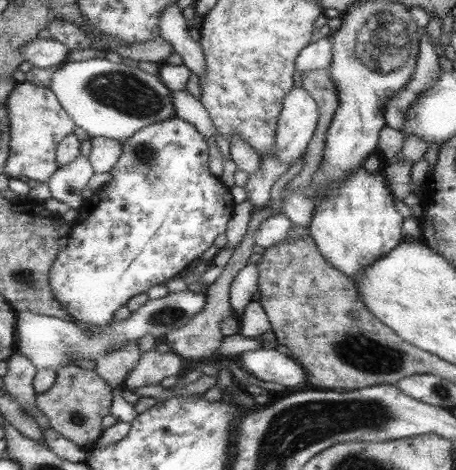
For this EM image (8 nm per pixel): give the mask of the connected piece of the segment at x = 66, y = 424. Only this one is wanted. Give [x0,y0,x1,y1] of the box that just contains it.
[37,365,113,445]

